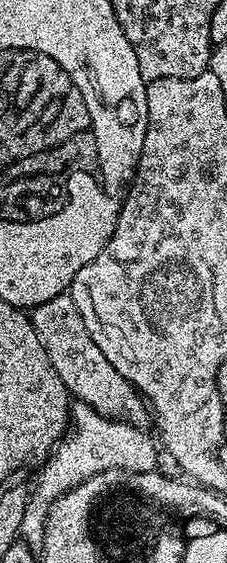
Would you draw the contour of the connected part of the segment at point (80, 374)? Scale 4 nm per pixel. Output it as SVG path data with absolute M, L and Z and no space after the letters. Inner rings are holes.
M71 294L50 297L50 301L31 308L30 318L46 349L46 357L50 357L54 373L58 373L67 385L69 396L90 405L108 419L120 419L133 425L144 425L147 419L149 422L150 408L144 396L133 383L122 377L122 373L118 373L118 369L114 369L114 365L110 365L110 361L106 361L102 349L94 345Z

